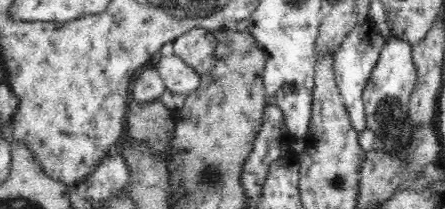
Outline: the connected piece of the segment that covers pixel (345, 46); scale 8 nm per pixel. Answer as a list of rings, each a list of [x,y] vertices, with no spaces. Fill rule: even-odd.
[[[369,19],[369,21],[358,23],[353,27],[333,56],[336,84],[339,93],[343,96],[343,103],[351,118],[352,126],[357,133],[361,133],[367,128],[362,93],[369,81],[371,73],[373,73],[375,67],[377,67],[377,63],[379,63],[379,57],[381,57],[381,50],[385,42],[386,40],[381,36],[379,29],[375,26],[375,22]]]

